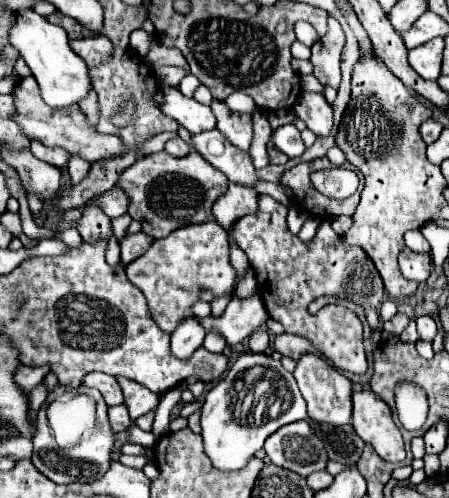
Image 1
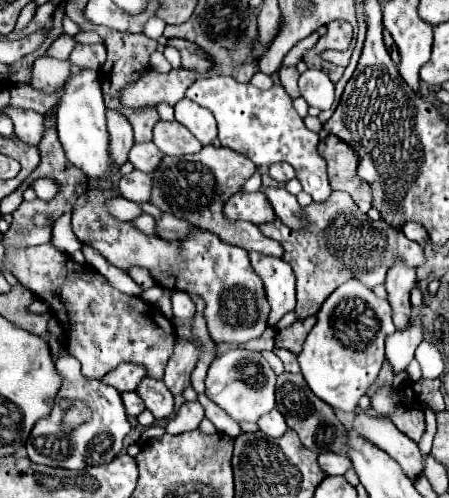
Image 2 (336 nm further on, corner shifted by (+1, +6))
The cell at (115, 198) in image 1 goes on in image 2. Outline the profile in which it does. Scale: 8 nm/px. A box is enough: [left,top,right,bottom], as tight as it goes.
[119,170,153,204]

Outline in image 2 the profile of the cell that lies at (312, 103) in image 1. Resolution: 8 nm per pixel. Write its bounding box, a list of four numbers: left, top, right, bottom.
[299,68,333,110]

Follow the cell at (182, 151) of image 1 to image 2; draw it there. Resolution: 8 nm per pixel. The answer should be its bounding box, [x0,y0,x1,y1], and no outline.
[153,120,203,156]

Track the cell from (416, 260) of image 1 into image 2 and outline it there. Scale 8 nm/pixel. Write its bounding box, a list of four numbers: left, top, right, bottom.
[259,190,426,320]

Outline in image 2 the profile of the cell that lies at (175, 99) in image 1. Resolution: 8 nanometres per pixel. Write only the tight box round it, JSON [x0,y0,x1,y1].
[175,98,217,146]

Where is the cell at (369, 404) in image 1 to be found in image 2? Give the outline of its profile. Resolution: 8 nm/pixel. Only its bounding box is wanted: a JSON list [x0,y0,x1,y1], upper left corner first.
[353,412,423,480]

